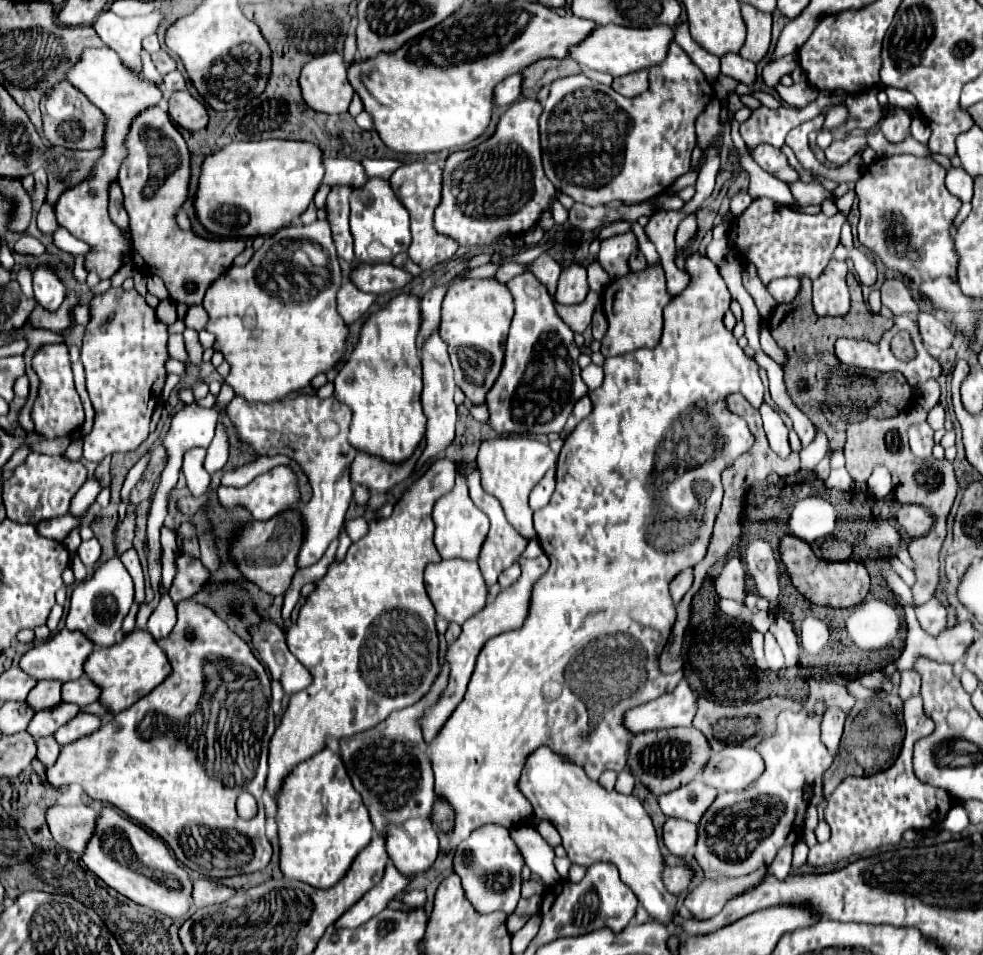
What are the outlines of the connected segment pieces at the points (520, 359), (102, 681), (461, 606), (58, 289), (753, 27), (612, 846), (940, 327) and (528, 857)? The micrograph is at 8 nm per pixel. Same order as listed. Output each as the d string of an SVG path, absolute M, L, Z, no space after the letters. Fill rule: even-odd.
M531 272L515 276L505 286L515 298L515 316L507 336L503 370L487 394L487 406L491 412L489 424L497 434L561 432L575 402L587 394L587 386L581 380L581 368L577 364L579 348L573 342L573 330L557 316L555 302L547 286L541 284ZM547 346L555 350L555 370L545 368L545 362L539 360L539 352Z
M133 630L115 642L115 646L95 648L85 662L85 674L103 688L101 702L111 714L117 714L159 686L171 674L171 664L147 630Z
M453 558L431 564L425 570L425 586L437 614L449 622L463 624L467 618L477 614L487 602L487 584L481 576L477 562L463 562L461 558Z
M39 264L33 272L33 292L37 304L57 310L65 298L65 284L49 264Z
M741 4L741 16L747 24L747 40L741 48L741 54L751 62L759 62L771 44L771 14L749 4Z
M539 748L525 764L523 774L521 774L521 782L519 788L523 788L523 794L527 796L527 800L533 804L535 816L549 820L553 826L557 826L561 838L563 838L563 846L567 850L567 856L571 862L579 864L579 866L591 866L593 862L613 862L619 868L621 880L635 892L635 896L639 898L639 902L643 904L643 908L651 914L651 918L657 918L659 922L663 922L669 928L679 928L673 918L673 902L679 900L677 894L671 894L665 884L663 884L663 872L665 872L665 856L661 854L659 848L659 840L657 840L657 830L653 826L651 816L647 814L647 810L643 808L643 804L639 802L639 798L635 796L625 796L619 792L607 792L599 782L589 780L583 770L571 762L567 762L565 758L555 756L555 752L547 750L547 748Z
M919 312L917 316L919 322L919 330L921 330L921 338L925 344L947 350L953 344L955 334L945 326L945 322L941 318L937 318L931 312Z
M521 826L519 830L511 832L515 838L515 844L519 846L527 866L531 868L533 874L537 874L545 886L553 886L555 882L561 880L561 876L555 870L555 852L553 846L549 846L543 836L537 832L535 826Z

